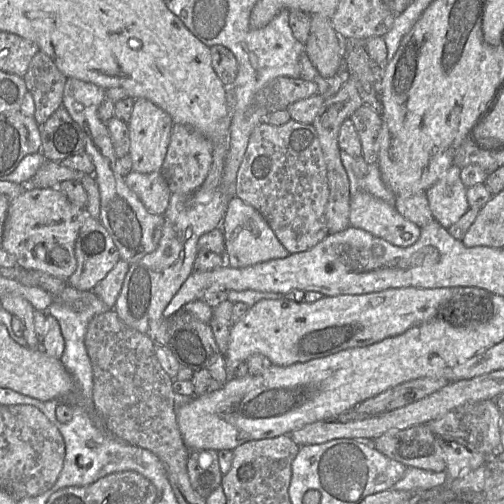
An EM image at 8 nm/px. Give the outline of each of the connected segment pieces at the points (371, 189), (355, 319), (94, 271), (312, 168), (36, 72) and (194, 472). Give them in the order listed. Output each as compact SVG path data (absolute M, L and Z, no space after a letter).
M343 150L340 158L349 179L350 195L368 192L395 207L396 195L383 182L377 162L368 164L362 155L353 157Z
M453 287L389 288L361 295L323 296L312 303L295 302L283 297L262 299L251 306L239 321L230 324L224 357L227 365L238 365L253 354L262 354L277 366L306 362L402 334L411 327L440 316L442 308L452 301Z
M89 215L79 230L74 253L76 270L67 283L79 291L91 291L120 260L107 230Z
M290 119L281 126L266 121L251 133L236 178L236 196L254 207L290 254L306 251L328 235L325 209L329 198L327 166L315 127Z
M39 50L31 59L23 79L27 90L33 96L34 119L38 125L42 125L56 109L62 106L67 77L48 55Z
M216 450L190 451L187 472L193 489L203 498L207 498L219 485L221 473Z

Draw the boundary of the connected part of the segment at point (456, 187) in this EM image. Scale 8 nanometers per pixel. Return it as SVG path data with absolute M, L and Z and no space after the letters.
M450 166L426 191L432 215L445 229L455 224L470 208L466 197L467 188L461 181L460 172L459 167Z

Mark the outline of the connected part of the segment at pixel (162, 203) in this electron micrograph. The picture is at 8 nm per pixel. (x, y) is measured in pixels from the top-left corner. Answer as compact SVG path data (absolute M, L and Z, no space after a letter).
M132 170L124 180L149 213L155 215L165 213L172 193L160 171L144 174Z

